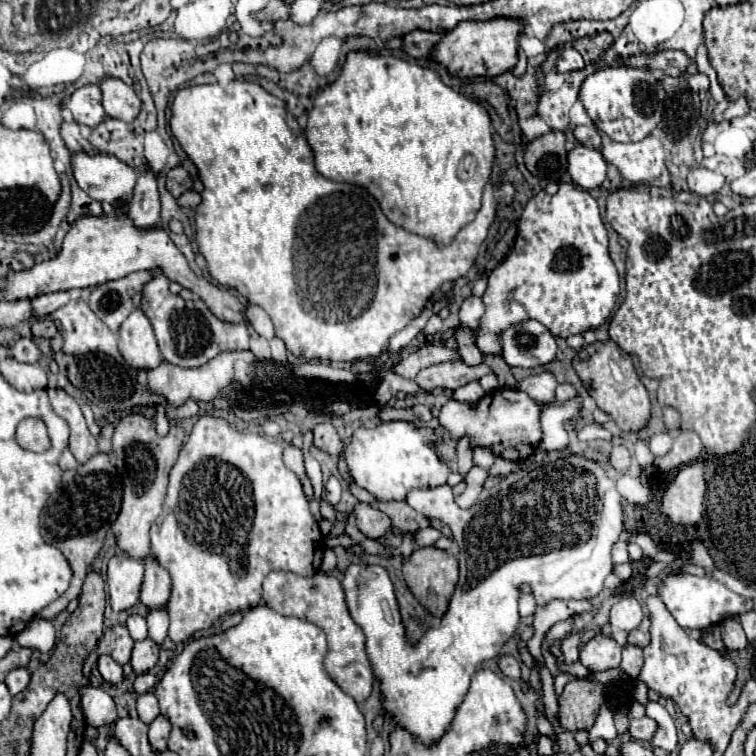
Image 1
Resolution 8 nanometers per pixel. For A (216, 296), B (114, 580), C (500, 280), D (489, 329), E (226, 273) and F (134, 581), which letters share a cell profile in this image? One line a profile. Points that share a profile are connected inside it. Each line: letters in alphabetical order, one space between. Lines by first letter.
A
B F
C D
E

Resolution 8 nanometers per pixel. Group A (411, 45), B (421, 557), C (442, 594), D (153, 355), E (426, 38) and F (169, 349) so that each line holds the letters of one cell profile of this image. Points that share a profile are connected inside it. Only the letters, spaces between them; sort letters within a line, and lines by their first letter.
A E
B C
D
F

